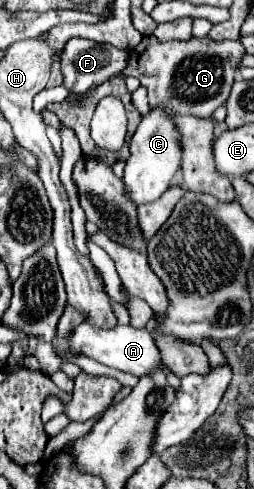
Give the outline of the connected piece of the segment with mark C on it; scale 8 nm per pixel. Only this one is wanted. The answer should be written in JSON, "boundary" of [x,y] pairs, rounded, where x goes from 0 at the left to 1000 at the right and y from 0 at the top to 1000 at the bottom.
{"boundary":[[[591,221],[591,229],[559,237],[512,286],[512,323],[488,348],[488,376],[504,401],[535,417],[614,409],[622,401],[638,401],[638,393],[654,393],[709,335],[717,335],[717,274],[701,270],[685,233],[661,229],[654,221]]]}

